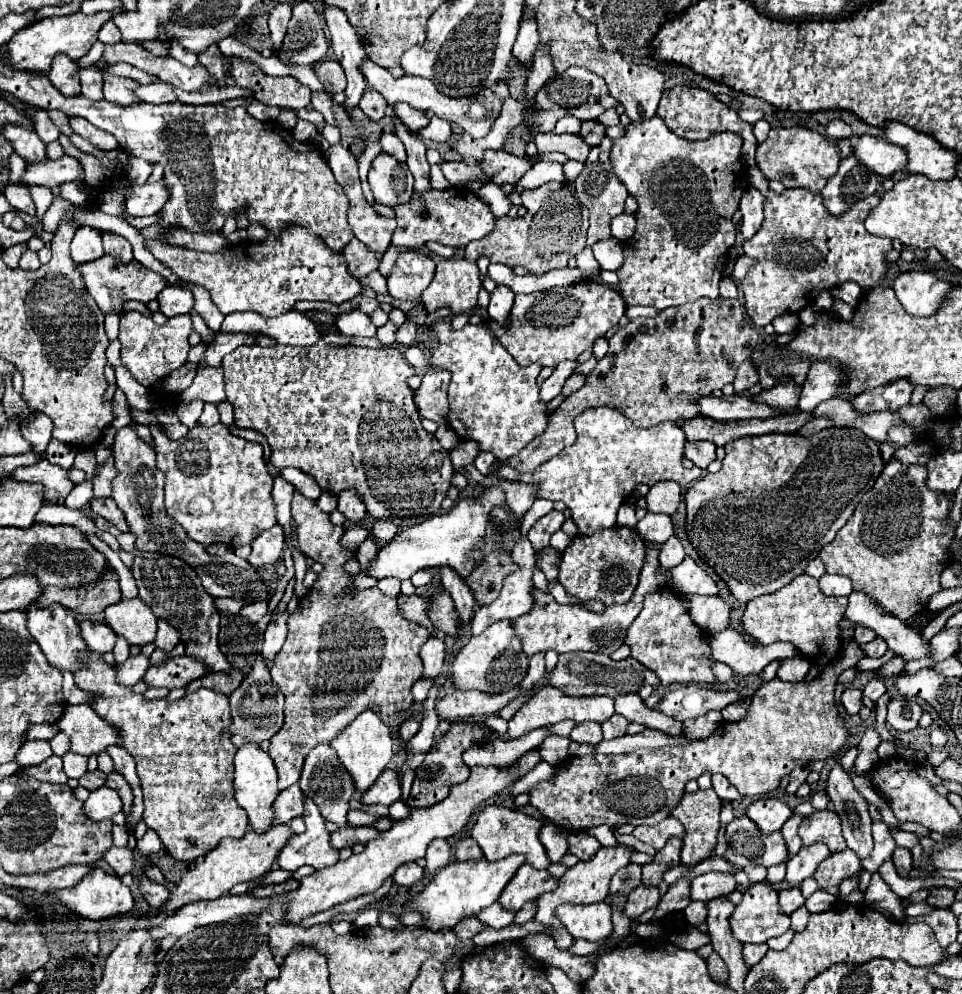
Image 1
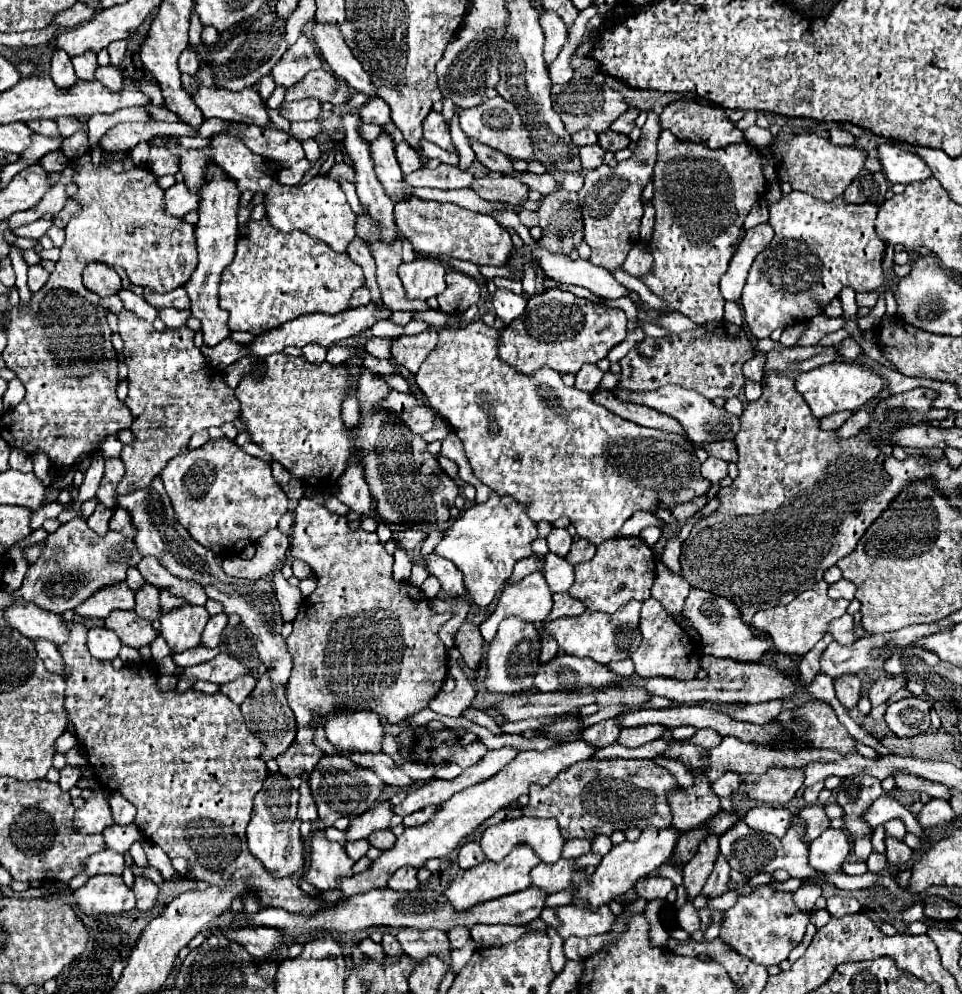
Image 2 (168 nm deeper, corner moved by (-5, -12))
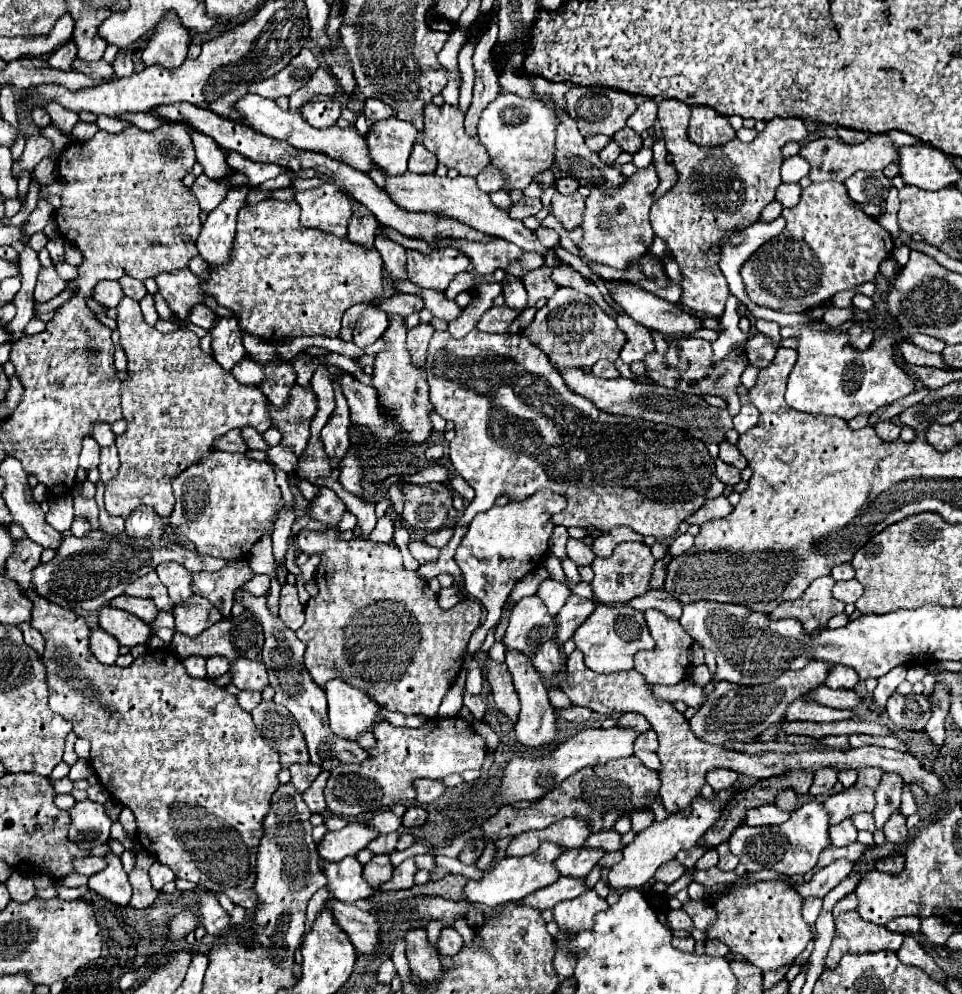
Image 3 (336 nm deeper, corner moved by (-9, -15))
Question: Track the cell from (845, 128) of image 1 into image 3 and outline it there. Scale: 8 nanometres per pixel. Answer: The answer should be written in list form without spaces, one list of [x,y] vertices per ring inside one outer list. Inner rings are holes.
[[[839,126],[839,128],[837,128],[837,136],[839,136],[845,144],[861,144],[861,142],[865,142],[871,134],[869,134],[869,132],[861,132],[861,130],[853,130],[853,128],[843,128],[843,126]]]

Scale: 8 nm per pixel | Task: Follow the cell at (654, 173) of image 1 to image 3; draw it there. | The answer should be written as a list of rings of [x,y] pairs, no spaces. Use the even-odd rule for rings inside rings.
[[[659,100],[659,122],[673,156],[677,186],[651,206],[651,226],[679,264],[683,288],[679,302],[695,314],[719,318],[729,298],[725,276],[719,270],[721,240],[757,222],[761,210],[773,202],[775,188],[781,184],[781,148],[785,142],[803,140],[807,128],[799,118],[773,118],[749,144],[731,140],[727,146],[705,148],[687,140],[689,112],[691,108],[679,100]]]

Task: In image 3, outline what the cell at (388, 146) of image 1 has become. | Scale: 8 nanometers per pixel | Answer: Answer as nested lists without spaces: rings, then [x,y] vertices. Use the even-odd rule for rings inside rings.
[[[415,144],[409,156],[409,172],[413,174],[433,174],[437,168],[437,158],[423,146]]]

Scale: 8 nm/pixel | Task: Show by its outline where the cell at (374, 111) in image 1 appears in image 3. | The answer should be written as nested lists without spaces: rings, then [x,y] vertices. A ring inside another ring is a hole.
[[[365,100],[365,110],[363,110],[365,118],[375,124],[379,120],[385,120],[385,118],[391,118],[393,116],[393,108],[389,108],[387,104],[383,104],[381,100]]]

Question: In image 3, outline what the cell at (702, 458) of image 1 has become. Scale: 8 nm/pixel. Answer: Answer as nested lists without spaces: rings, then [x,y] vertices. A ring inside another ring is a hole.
[[[719,458],[715,460],[715,474],[717,474],[717,478],[719,478],[723,484],[727,484],[727,486],[733,486],[733,484],[737,484],[737,482],[741,480],[741,472],[739,472],[737,468],[725,464],[725,462],[719,460]]]

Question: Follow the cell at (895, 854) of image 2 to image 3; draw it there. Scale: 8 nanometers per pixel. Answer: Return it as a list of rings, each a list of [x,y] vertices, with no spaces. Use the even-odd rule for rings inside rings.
[[[893,812],[891,818],[887,820],[887,824],[883,826],[883,832],[885,832],[887,842],[905,844],[907,836],[909,836],[909,830],[905,828],[905,816],[899,814],[899,812]]]

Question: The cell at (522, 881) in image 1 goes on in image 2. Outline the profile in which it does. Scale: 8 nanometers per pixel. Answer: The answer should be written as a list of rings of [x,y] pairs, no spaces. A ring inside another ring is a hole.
[[[559,859],[553,865],[539,863],[531,871],[531,879],[535,887],[545,889],[547,893],[557,893],[571,885],[573,873],[575,873],[575,859]]]

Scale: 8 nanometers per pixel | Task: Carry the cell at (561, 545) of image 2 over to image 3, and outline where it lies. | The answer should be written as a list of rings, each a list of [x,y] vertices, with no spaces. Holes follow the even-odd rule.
[[[569,538],[567,540],[567,556],[577,564],[577,566],[581,566],[581,564],[591,564],[593,562],[593,552],[591,552],[591,548],[589,546],[585,546],[581,540],[575,540],[575,538]]]

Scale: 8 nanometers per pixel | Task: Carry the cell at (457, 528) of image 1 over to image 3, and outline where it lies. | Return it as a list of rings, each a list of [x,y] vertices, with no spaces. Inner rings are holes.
[[[535,492],[533,496],[529,496],[529,500],[523,502],[509,502],[505,506],[493,506],[491,510],[483,512],[481,516],[475,516],[473,522],[469,524],[461,544],[455,550],[455,562],[463,572],[463,586],[467,590],[469,596],[473,596],[477,602],[481,602],[481,606],[487,610],[487,620],[473,632],[467,648],[469,654],[475,654],[481,646],[481,642],[485,640],[485,634],[497,624],[497,620],[501,618],[501,608],[511,592],[511,588],[515,586],[517,580],[521,580],[527,572],[535,570],[537,566],[541,566],[541,558],[547,554],[547,540],[551,536],[553,524],[549,522],[551,514],[561,512],[565,508],[565,498],[557,496],[555,492]]]

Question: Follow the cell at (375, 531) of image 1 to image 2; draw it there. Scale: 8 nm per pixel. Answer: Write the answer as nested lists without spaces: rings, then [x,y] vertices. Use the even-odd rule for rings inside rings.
[[[409,529],[409,531],[395,533],[395,541],[397,541],[397,545],[399,545],[401,549],[405,549],[405,551],[413,551],[413,549],[417,549],[419,543],[425,541],[425,539],[427,539],[427,533],[423,533],[423,531],[413,531],[413,529]]]

